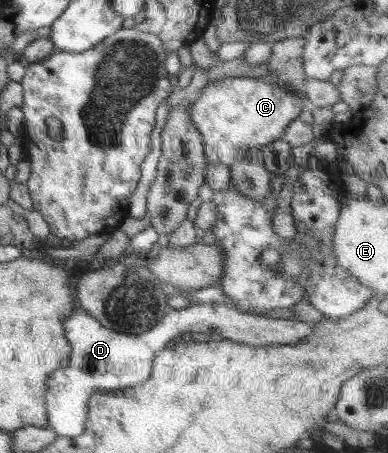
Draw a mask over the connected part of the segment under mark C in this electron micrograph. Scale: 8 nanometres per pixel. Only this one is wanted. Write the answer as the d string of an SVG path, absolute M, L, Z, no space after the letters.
M277 76L222 78L209 81L195 94L195 101L190 105L190 120L201 134L207 163L231 166L240 151L248 147L258 149L281 138L305 105L309 105L308 99L301 96L299 89L286 89Z

